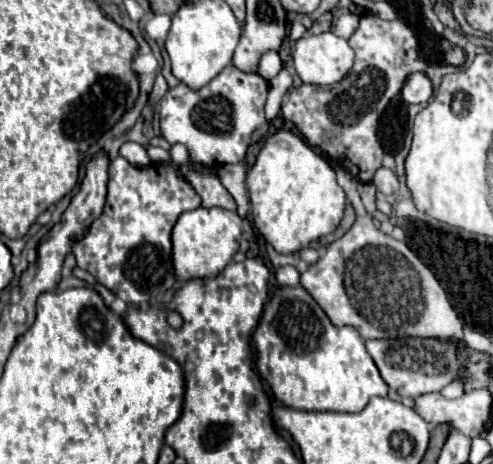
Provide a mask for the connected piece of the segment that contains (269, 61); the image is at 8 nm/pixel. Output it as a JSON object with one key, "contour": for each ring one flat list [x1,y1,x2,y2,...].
{"contour":[[267,52,263,58,261,58,261,64,259,64,259,74,265,78,265,80,271,80,279,74,281,70,281,58,277,52]]}

